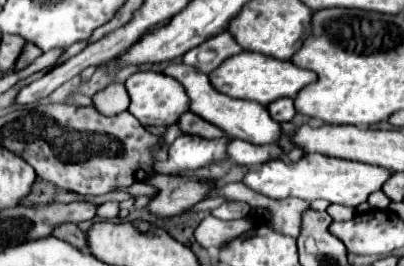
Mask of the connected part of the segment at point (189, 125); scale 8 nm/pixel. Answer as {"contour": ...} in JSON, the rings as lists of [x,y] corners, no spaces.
{"contour":[[[191,111],[189,113],[183,113],[177,125],[187,135],[197,135],[197,137],[203,137],[203,139],[219,139],[219,137],[227,137],[229,139],[229,135],[225,131],[221,131],[217,125],[201,119],[199,115],[195,115]]]}

